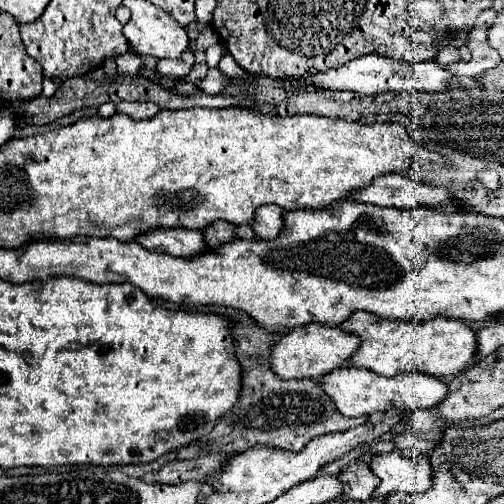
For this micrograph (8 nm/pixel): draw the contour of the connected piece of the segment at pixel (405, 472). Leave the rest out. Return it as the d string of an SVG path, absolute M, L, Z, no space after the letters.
M394 450L390 456L374 456L374 464L370 466L374 474L380 478L378 494L374 496L388 496L390 492L426 492L426 488L432 486L432 464L424 454L410 452L410 450Z

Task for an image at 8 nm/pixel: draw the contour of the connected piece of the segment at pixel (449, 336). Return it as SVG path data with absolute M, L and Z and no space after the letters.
M354 312L342 330L362 338L360 348L350 358L356 368L366 368L382 376L394 376L398 372L422 372L432 376L458 376L474 364L478 342L476 332L466 320L436 316L426 322L406 320L382 320L372 312Z

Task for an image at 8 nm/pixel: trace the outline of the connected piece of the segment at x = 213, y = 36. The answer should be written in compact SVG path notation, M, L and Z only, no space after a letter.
M206 26L206 28L200 32L200 36L196 38L196 50L204 52L208 46L216 44L218 40L220 40L220 38L218 38L218 34L214 32L214 28L212 28L212 26Z

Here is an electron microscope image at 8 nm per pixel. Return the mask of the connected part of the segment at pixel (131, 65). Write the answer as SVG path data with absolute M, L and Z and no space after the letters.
M132 50L118 56L116 64L118 64L118 74L124 74L124 76L136 76L142 70L142 58L140 58L140 54L136 54Z

